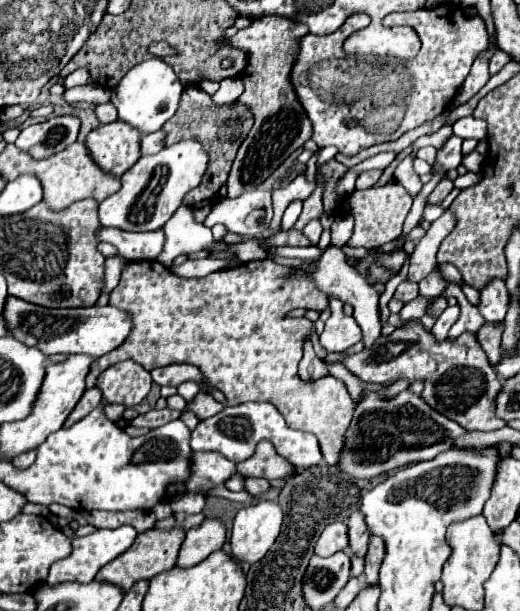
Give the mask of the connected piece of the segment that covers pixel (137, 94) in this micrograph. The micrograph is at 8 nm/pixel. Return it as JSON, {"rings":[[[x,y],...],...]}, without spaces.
{"rings":[[[160,57],[148,59],[148,63],[140,63],[132,67],[122,81],[112,89],[112,103],[118,109],[118,117],[132,127],[136,127],[142,133],[154,133],[158,131],[178,109],[180,95],[182,95],[182,83],[172,71],[168,63],[164,63]]]}

